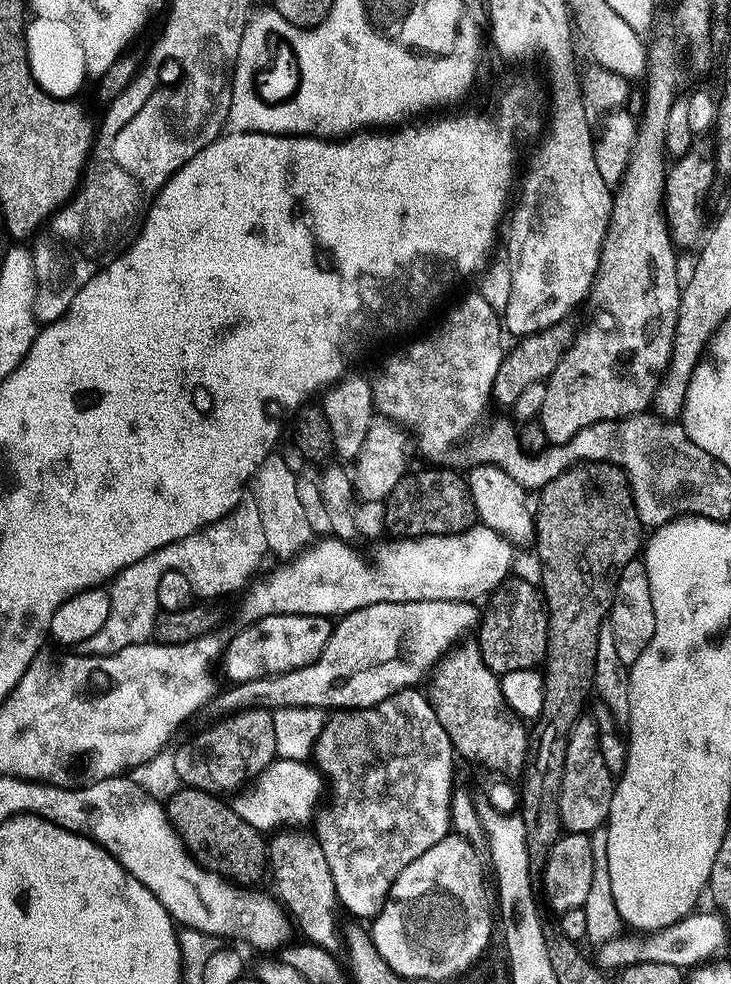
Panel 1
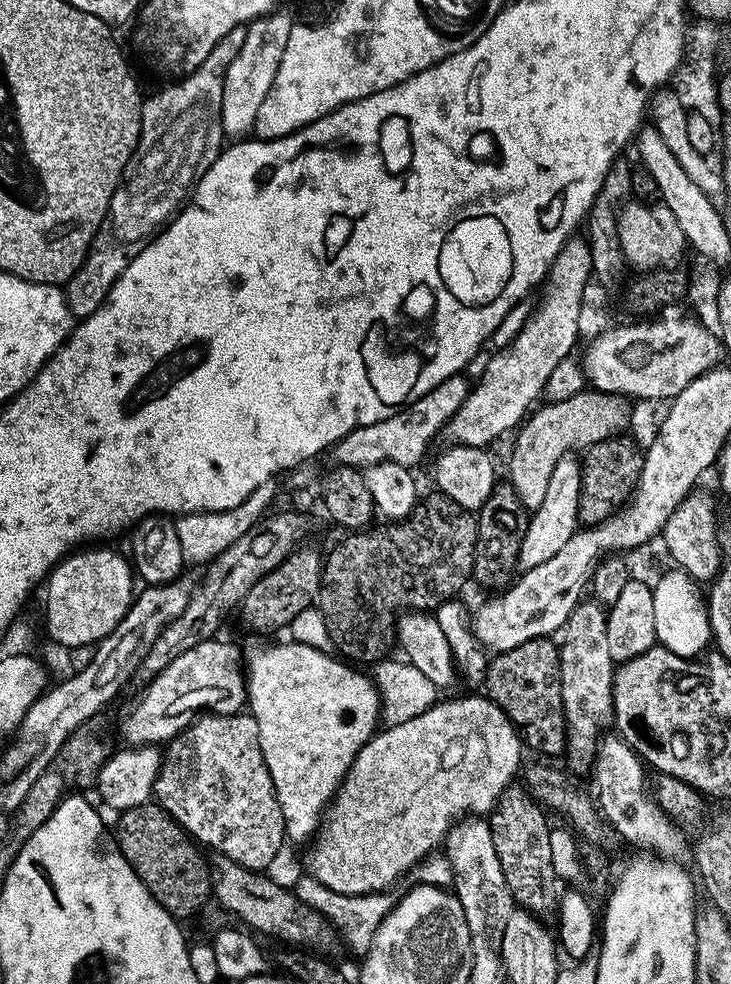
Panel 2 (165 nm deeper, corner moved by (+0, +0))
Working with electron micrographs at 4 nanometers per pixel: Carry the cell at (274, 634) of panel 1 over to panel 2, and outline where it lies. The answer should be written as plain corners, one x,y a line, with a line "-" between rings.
216,638
205,640
194,650
170,662
160,677
143,689
144,697
124,720
127,743
132,746
162,746
175,740
182,731
180,719
187,712
237,715
246,704
246,680
241,674
240,656
230,645
219,644

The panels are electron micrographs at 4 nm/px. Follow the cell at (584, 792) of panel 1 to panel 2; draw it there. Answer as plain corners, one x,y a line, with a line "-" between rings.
581,602
558,634
564,721
567,724
567,771
587,777
593,771
602,737
615,725
614,663
607,638
609,613
599,603

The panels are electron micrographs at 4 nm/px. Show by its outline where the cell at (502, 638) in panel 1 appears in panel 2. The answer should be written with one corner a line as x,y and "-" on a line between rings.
551,639
531,640
518,646
518,650
499,653
489,663
483,687
488,699
508,715
508,721
531,751
533,748
544,756
565,755
568,736
560,681
560,649

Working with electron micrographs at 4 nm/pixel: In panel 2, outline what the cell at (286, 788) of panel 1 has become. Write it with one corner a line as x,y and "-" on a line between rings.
487,695
468,696
465,700
456,700
453,704
444,704
437,702
432,708
426,710
421,717
413,718
405,725
394,725
387,730
381,731
372,737
372,741
362,749
358,754
352,767
348,769
344,776
330,807
326,812
326,819
311,845
312,853
308,856
307,875
317,880
322,886
329,887
336,894
350,896
366,896
376,893
387,893
395,880
400,880
408,871
421,865
425,859
447,841
449,832
452,831
454,821
459,818
472,817
484,818
495,812
496,805
511,788
512,779
516,776
516,771
520,768
520,759
526,753
525,745
522,743
522,737
516,731
515,726
508,721
508,715
498,707
495,702
489,700

